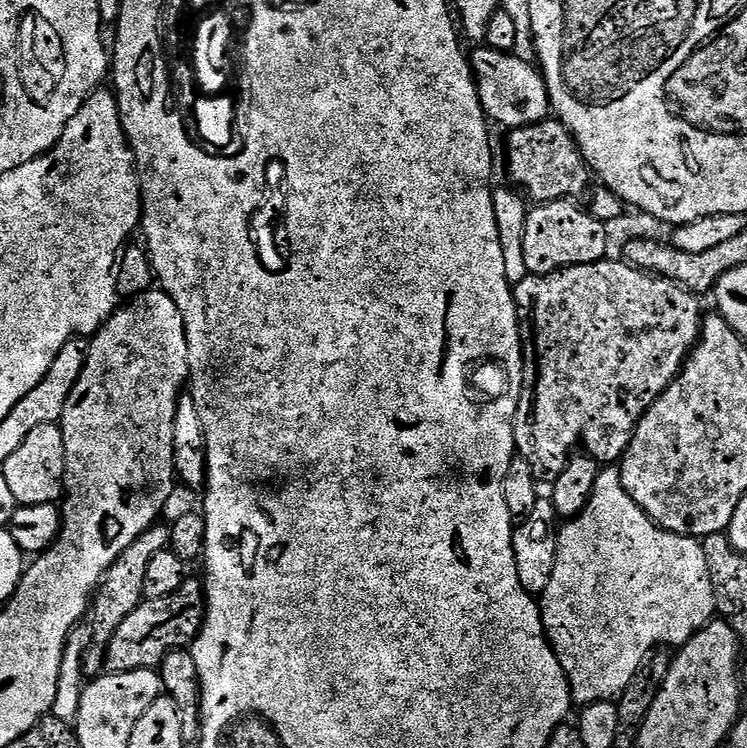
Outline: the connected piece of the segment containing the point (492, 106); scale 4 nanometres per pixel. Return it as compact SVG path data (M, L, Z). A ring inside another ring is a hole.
M487 46L477 48L480 49L476 53L471 53L470 63L476 77L480 105L493 125L501 124L504 130L511 130L528 128L549 119L548 88L542 83L541 73L532 64L520 61L507 52L495 52Z

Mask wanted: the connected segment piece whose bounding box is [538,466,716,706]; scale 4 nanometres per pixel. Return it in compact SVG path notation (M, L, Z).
M612 466L605 467L601 471L600 477L596 480L596 489L592 491L592 497L586 507L565 524L568 525L565 528L563 525L558 532L560 545L554 562L554 575L550 578L550 586L546 586L544 595L538 600L540 617L544 623L544 632L548 636L550 646L572 687L573 701L580 706L596 704L599 700L612 702L624 693L635 676L640 675L640 669L644 667L649 657L659 649L656 648L659 644L683 646L697 632L713 623L716 616L716 603L714 602L714 586L710 586L710 566L706 566L703 543L695 536L679 536L658 527L634 502L634 498L630 498L630 494L626 494L626 490L620 485L620 473Z

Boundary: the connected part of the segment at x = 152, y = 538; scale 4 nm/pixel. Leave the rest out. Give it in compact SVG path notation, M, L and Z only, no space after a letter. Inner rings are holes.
M157 522L152 527L146 529L126 550L122 550L119 558L112 563L110 570L101 580L99 588L94 593L94 599L90 605L90 621L92 620L92 648L84 656L84 668L88 674L96 674L104 668L104 657L106 655L110 638L138 610L138 606L143 604L144 583L146 582L146 566L150 566L150 561L154 559L154 554L165 551L172 542L172 529L167 523Z

